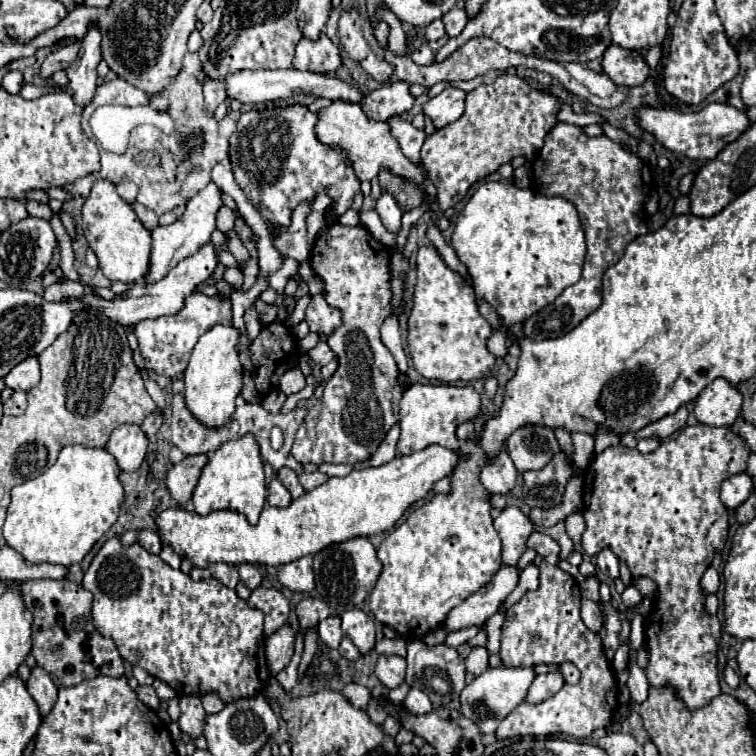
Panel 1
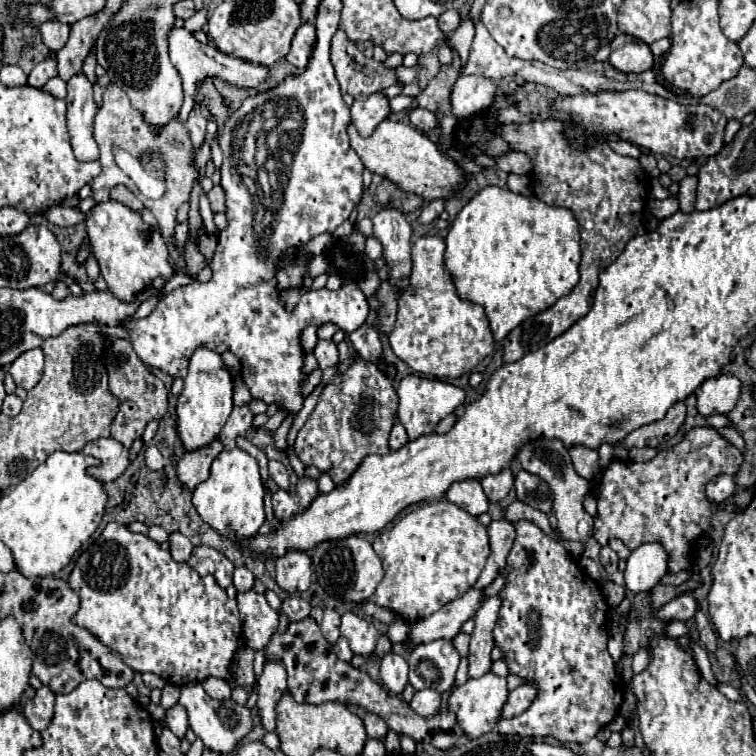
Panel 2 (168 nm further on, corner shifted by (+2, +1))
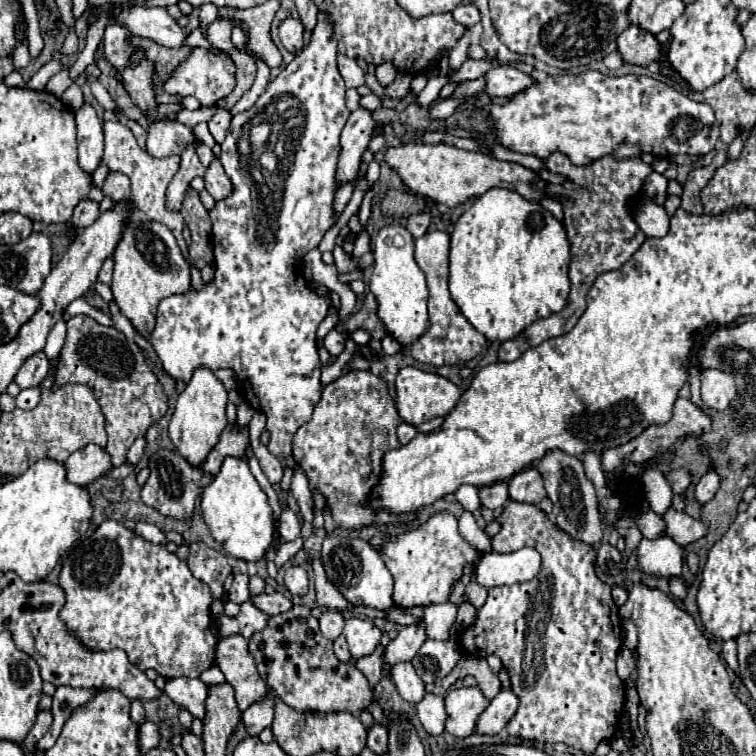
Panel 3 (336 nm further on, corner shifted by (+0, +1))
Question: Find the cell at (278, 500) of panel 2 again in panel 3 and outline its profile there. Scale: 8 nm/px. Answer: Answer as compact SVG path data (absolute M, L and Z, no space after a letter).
M284 507L280 515L280 527L278 527L282 541L294 541L300 535L300 529L302 529L302 521L298 519L298 515L290 507Z

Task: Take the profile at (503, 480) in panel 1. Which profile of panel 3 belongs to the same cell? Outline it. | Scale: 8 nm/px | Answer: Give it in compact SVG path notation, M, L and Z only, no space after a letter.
M504 481L480 487L480 501L488 509L500 509L508 503L508 485Z

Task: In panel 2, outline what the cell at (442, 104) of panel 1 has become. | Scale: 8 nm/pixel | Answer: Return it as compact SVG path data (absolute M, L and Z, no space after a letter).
M462 75L452 89L452 113L456 117L468 117L484 113L498 91L498 85L482 75Z

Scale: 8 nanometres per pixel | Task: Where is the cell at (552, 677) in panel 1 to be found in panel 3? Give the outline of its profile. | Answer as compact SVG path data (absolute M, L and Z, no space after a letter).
M512 689L500 691L488 705L488 709L478 717L476 723L476 733L486 733L486 735L496 735L500 733L506 723L514 717L518 709L518 697L514 695Z

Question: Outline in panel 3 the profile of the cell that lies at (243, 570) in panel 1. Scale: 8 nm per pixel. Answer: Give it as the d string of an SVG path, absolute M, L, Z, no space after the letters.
M238 573L234 575L234 583L230 587L230 601L234 603L244 603L250 599L250 591L248 591L248 575L246 573Z

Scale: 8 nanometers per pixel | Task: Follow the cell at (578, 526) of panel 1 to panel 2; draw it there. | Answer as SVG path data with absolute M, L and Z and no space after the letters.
M536 439L536 441L526 443L526 445L520 449L520 453L518 453L516 459L520 461L520 465L522 465L528 473L534 473L534 475L538 475L542 481L548 483L548 487L550 487L550 491L552 491L552 497L554 497L552 509L554 509L556 519L558 519L558 527L556 527L556 529L558 529L566 539L582 541L582 543L584 543L584 541L588 539L588 535L584 537L584 535L578 533L578 523L580 523L582 519L586 519L586 521L592 525L592 517L584 511L584 505L582 505L584 497L586 497L588 491L590 491L590 483L574 471L574 465L572 465L572 461L570 461L568 449L566 449L558 439Z

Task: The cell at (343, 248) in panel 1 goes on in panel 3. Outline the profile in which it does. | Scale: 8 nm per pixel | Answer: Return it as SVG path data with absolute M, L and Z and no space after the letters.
M348 371L340 379L336 379L334 383L324 387L322 399L316 405L312 419L296 431L294 449L292 449L294 461L306 471L310 487L318 487L322 491L324 499L330 503L332 515L340 527L358 529L358 527L370 525L370 523L404 521L404 519L410 519L414 515L414 513L392 515L386 511L370 511L364 505L360 505L368 499L372 487L376 485L376 481L380 477L382 455L390 449L400 447L400 443L396 439L398 423L400 423L400 415L398 415L398 409L394 405L394 399L388 395L388 385L378 375L372 375L370 371Z

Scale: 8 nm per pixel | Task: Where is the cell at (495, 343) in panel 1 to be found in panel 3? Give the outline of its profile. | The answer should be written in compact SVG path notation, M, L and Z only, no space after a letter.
M490 189L458 219L450 235L450 295L464 317L488 339L514 339L532 321L558 313L570 293L570 239L564 225L540 203L530 203L510 189Z

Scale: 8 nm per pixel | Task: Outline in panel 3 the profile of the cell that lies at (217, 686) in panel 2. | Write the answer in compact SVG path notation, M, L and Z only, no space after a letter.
M214 665L214 667L210 667L210 669L206 669L202 675L200 675L200 679L206 683L206 685L218 685L218 683L226 683L226 677L222 675L222 671Z

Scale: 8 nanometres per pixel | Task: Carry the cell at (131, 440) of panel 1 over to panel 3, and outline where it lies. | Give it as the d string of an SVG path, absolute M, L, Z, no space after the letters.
M90 443L74 451L66 459L66 469L68 469L68 481L76 485L90 485L92 481L96 481L98 477L106 475L112 469L112 459L102 447Z

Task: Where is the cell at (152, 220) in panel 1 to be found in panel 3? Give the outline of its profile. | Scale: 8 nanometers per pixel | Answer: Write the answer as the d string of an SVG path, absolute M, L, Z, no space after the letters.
M110 173L104 181L102 193L116 203L124 203L130 199L130 179L122 173Z

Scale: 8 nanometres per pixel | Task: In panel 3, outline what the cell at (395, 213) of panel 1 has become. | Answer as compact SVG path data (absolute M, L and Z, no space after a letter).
M400 223L386 225L376 233L374 257L376 261L370 291L378 299L378 317L384 321L388 333L400 341L400 345L408 345L428 329L428 289L424 273L414 261L414 237Z

